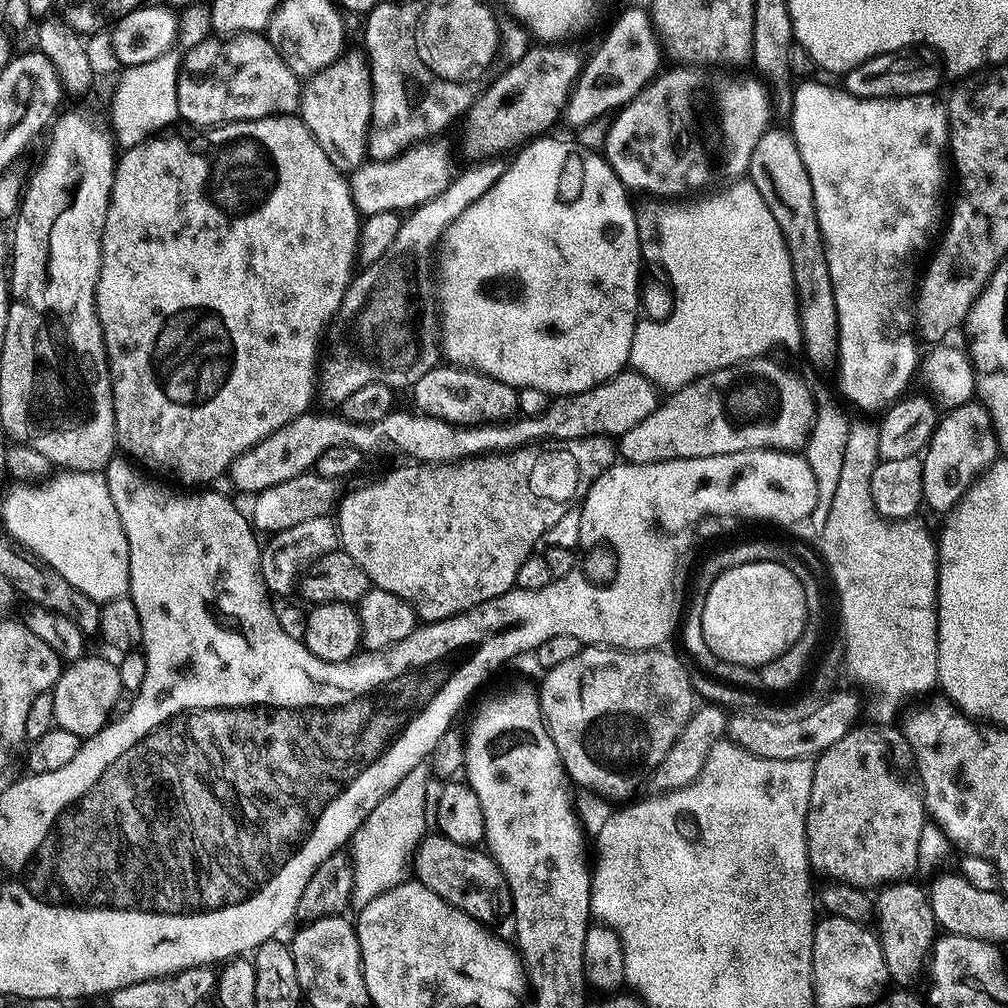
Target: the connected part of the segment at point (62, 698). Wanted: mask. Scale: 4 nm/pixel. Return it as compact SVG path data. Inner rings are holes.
M84 654L61 671L51 694L54 698L55 727L70 730L70 734L78 734L81 738L93 736L109 723L113 715L112 707L119 702L120 694L122 695L119 670L115 663L111 664L100 656Z

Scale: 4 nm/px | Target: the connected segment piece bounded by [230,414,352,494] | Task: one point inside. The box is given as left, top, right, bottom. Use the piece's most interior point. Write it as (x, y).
(292, 451)

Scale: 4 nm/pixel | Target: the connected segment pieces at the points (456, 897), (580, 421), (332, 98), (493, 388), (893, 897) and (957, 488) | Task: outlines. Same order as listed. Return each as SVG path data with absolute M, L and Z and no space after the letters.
M439 834L425 835L414 853L414 876L434 890L434 894L470 914L470 918L479 924L492 926L495 925L496 912L512 912L512 891L495 860L487 851L480 850L476 846L450 842L450 838Z
M619 372L617 376L610 377L590 390L555 397L538 418L516 418L505 423L503 447L511 450L527 445L535 441L532 440L535 436L557 440L578 440L585 436L619 438L626 434L626 430L634 430L642 418L650 418L650 414L658 407L656 395L656 385L650 383L641 372Z
M345 51L321 72L313 72L300 97L298 115L314 134L322 150L326 150L330 162L334 162L339 172L351 174L356 167L365 163L368 151L368 124L372 121L372 71L368 69L365 53Z
M437 366L422 374L422 378L418 378L418 382L411 385L410 393L412 392L417 404L415 407L424 415L457 426L485 426L484 424L492 424L495 420L504 422L517 415L517 389L468 366L444 367Z
M893 882L881 887L878 892L880 897L874 900L876 916L880 919L878 939L891 983L896 986L911 985L908 983L915 978L916 973L929 963L929 954L938 936L929 893L925 889L923 892L916 884L908 883L912 882Z
M970 400L944 415L939 419L922 458L924 504L941 514L950 512L959 503L973 482L995 463L999 453L994 426L979 401Z

